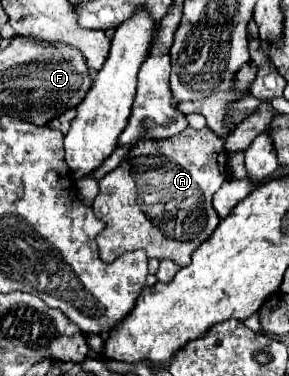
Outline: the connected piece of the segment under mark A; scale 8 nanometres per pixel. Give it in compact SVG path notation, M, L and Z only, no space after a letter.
M186 128L186 132L180 132L168 140L142 140L130 148L122 162L98 182L100 192L92 208L94 214L106 224L96 238L100 256L106 262L112 262L124 252L146 250L148 258L174 260L178 266L188 266L192 252L210 238L220 222L216 210L212 208L212 196L226 180L226 162L228 154L224 150L224 142L210 128Z

